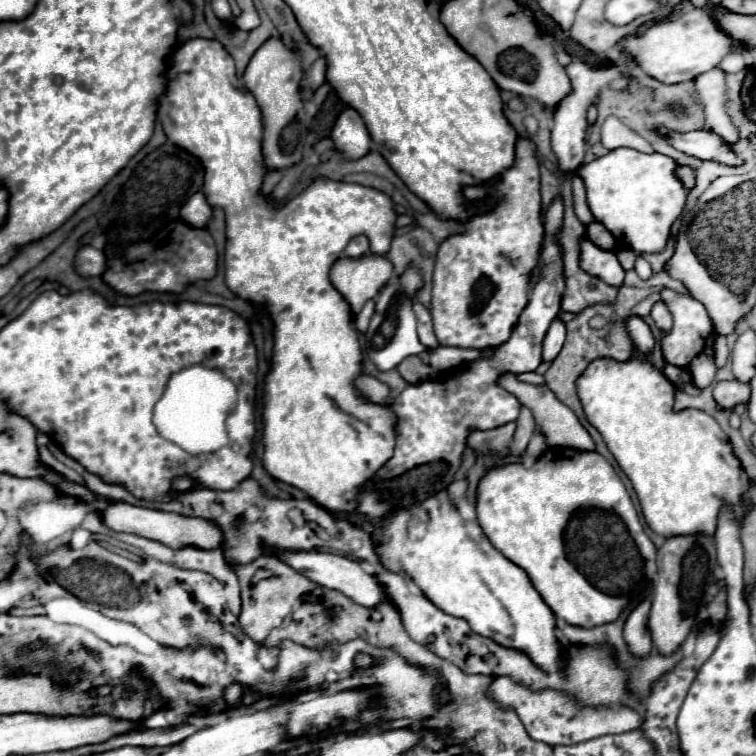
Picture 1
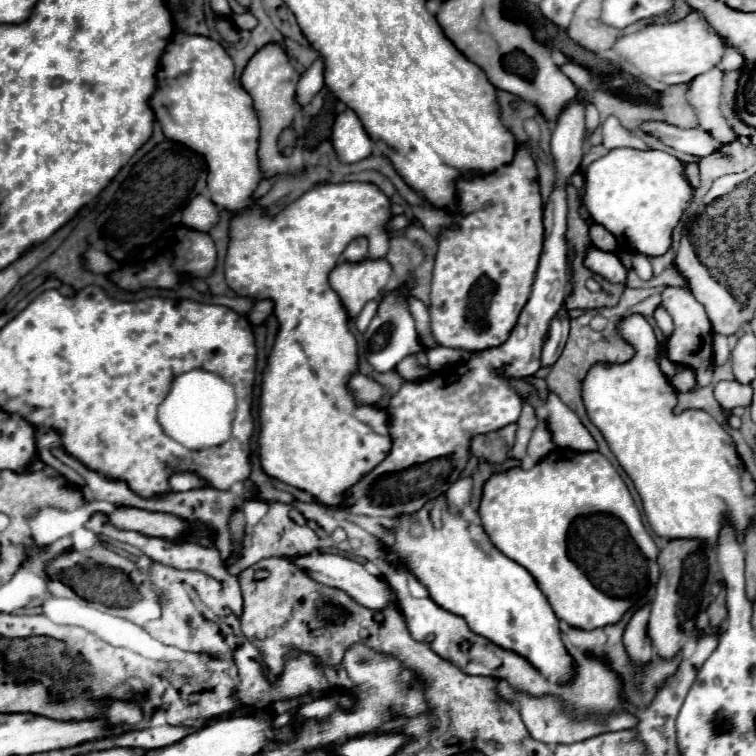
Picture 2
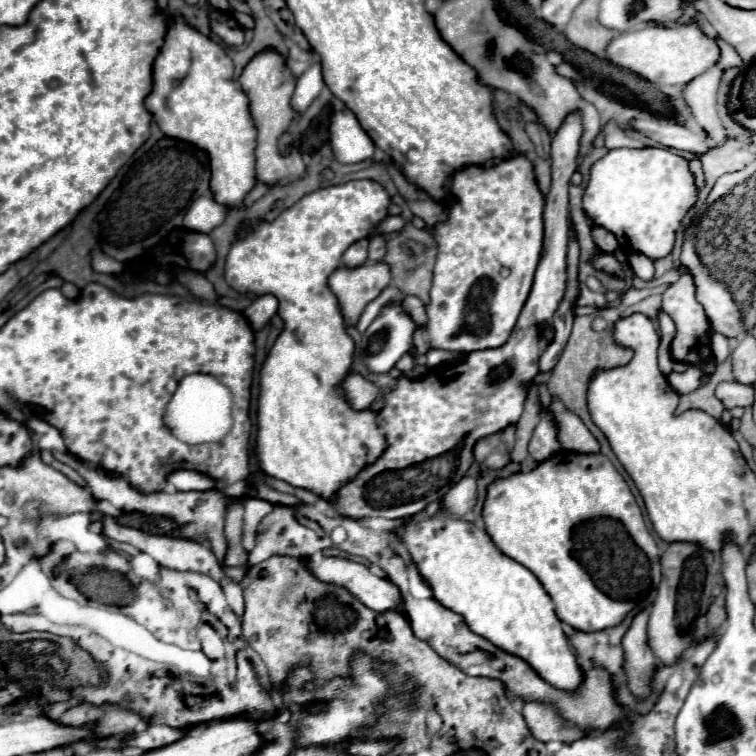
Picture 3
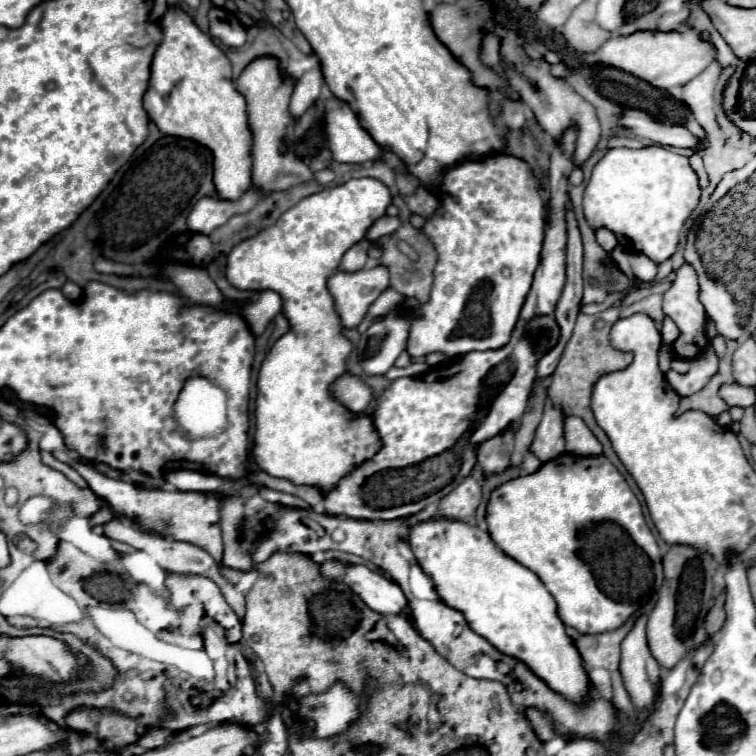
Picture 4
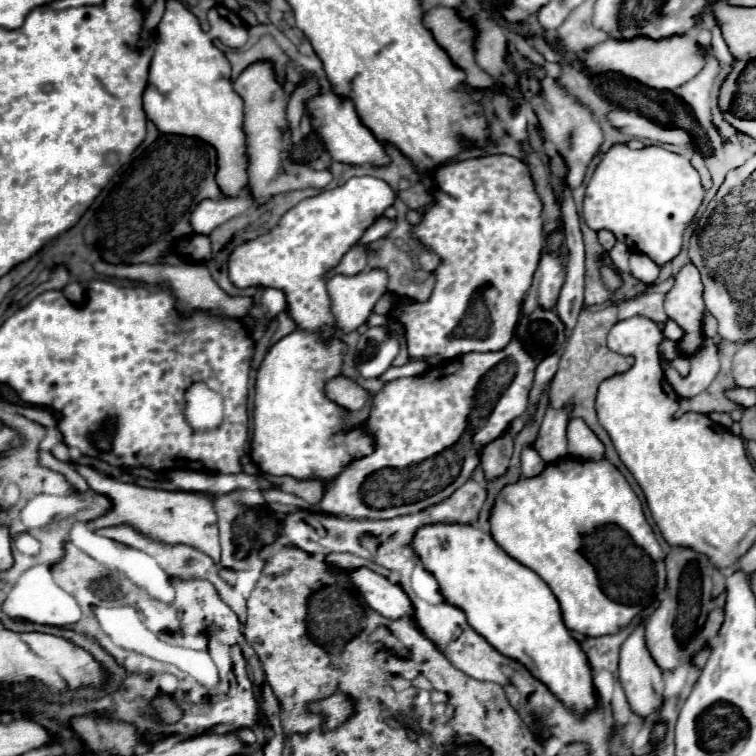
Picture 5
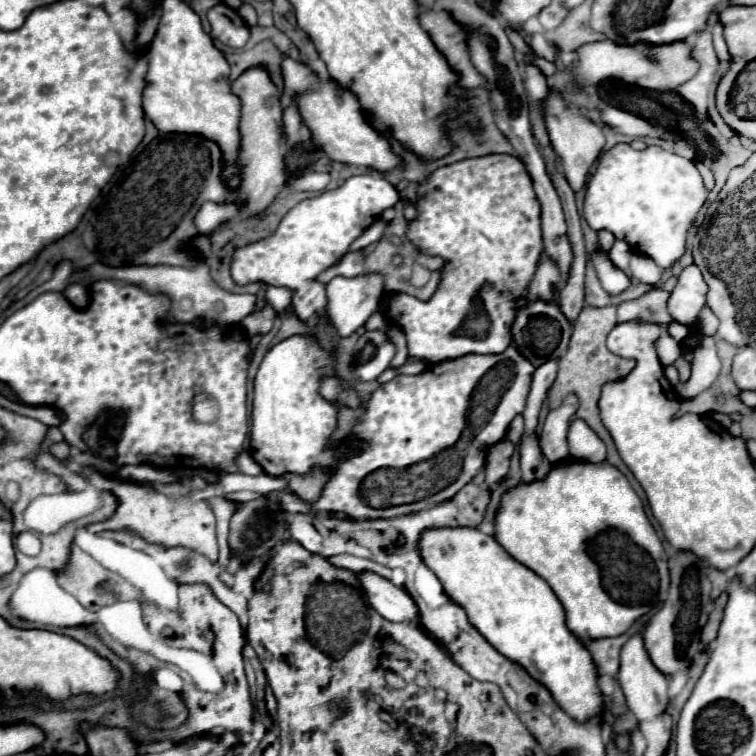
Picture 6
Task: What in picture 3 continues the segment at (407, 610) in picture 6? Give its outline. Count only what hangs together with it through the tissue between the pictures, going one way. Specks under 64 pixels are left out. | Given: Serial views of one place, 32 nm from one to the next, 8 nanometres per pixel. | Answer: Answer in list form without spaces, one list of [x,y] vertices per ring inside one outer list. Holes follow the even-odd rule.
[[[310,558],[308,566],[316,574],[316,578],[320,578],[322,582],[328,582],[328,584],[344,586],[350,594],[354,594],[364,606],[368,606],[374,612],[382,614],[382,612],[400,612],[402,610],[404,600],[402,600],[400,590],[388,578],[380,578],[380,576],[372,574],[364,564],[356,564],[346,558]]]

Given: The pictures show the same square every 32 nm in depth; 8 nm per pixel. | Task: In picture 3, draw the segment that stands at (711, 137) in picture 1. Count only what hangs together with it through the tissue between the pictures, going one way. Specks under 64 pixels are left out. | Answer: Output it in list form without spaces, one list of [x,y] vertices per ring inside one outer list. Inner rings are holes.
[[[640,114],[630,120],[630,126],[656,142],[662,142],[662,146],[670,146],[676,150],[686,150],[692,154],[704,154],[708,144],[707,133],[698,125],[680,126],[666,118],[656,118],[652,114]]]

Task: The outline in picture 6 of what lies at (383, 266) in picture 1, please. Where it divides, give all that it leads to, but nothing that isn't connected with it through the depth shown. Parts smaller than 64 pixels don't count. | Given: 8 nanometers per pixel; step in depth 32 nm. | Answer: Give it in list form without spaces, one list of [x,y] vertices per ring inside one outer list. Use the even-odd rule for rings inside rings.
[[[368,274],[368,276],[356,276],[356,278],[342,278],[336,276],[326,284],[326,316],[328,322],[336,328],[338,336],[346,338],[352,332],[356,332],[364,322],[378,310],[380,298],[384,296],[384,284],[380,274]]]

